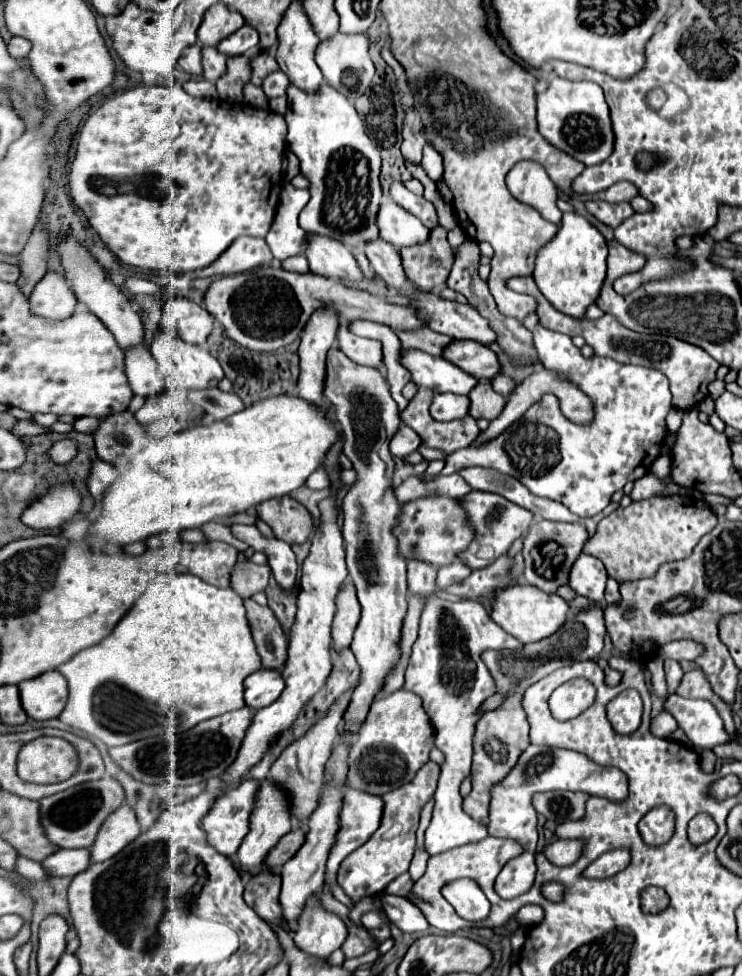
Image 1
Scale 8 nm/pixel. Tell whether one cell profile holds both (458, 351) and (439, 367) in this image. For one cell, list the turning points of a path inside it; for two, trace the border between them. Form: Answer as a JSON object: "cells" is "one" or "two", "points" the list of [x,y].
{"cells":"two","points":[[442,355],[449,362],[455,364],[455,366],[462,368],[467,374],[476,376],[477,380],[480,381]]}

